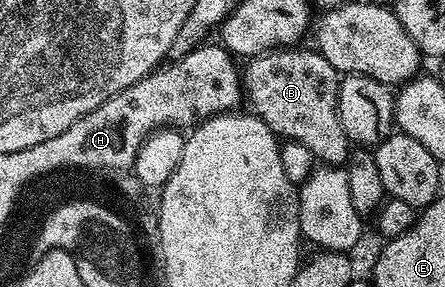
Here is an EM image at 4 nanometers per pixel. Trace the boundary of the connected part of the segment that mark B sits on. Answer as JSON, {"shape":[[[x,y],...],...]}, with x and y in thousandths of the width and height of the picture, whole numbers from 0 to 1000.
{"shape":[[[634,167],[607,174],[602,188],[582,188],[557,206],[546,230],[546,328],[564,366],[566,394],[609,446],[625,484],[667,491],[694,516],[715,568],[733,578],[766,578],[784,561],[789,498],[771,460],[771,432],[762,418],[757,338],[766,303],[769,261],[735,216],[710,171]]]}

